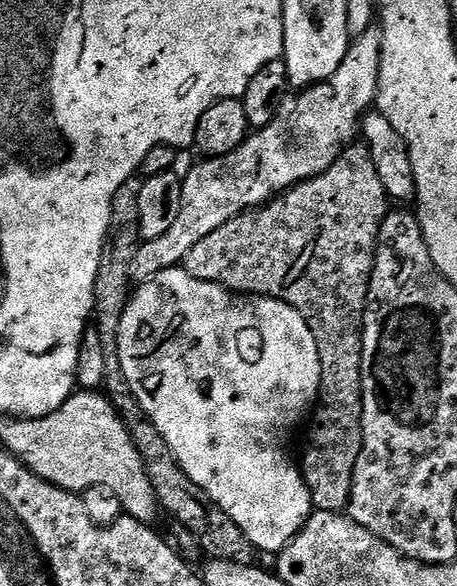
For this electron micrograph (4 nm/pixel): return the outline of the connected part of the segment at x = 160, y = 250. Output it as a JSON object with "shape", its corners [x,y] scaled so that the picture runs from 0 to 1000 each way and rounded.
{"shape":[[[814,44],[803,56],[766,70],[755,99],[737,125],[733,171],[720,191],[683,195],[676,208],[646,195],[646,188],[617,193],[589,208],[589,215],[551,224],[536,244],[519,249],[510,263],[438,271],[398,302],[396,365],[379,377],[379,387],[341,410],[315,410],[291,440],[289,473],[311,481],[333,478],[372,457],[398,452],[400,442],[466,392],[484,392],[492,379],[519,372],[532,362],[571,355],[606,334],[630,328],[643,314],[681,307],[720,290],[707,270],[724,259],[733,242],[755,235],[775,241],[790,225],[790,206],[829,167],[829,128],[838,56]]]}

